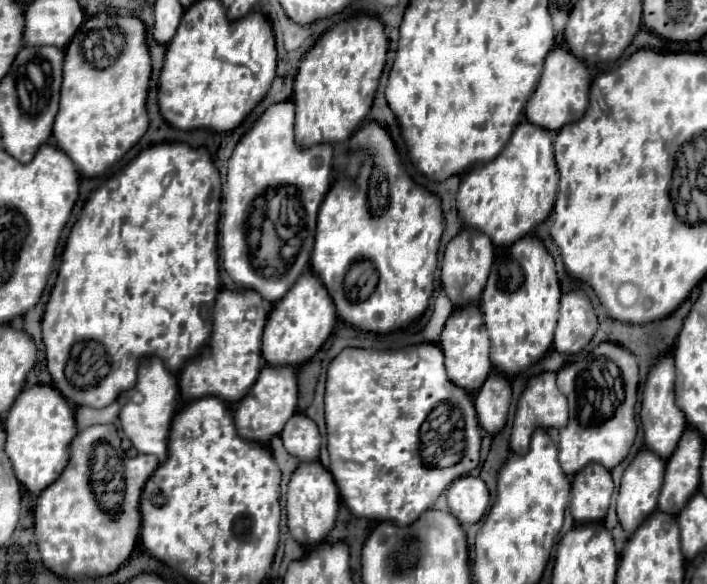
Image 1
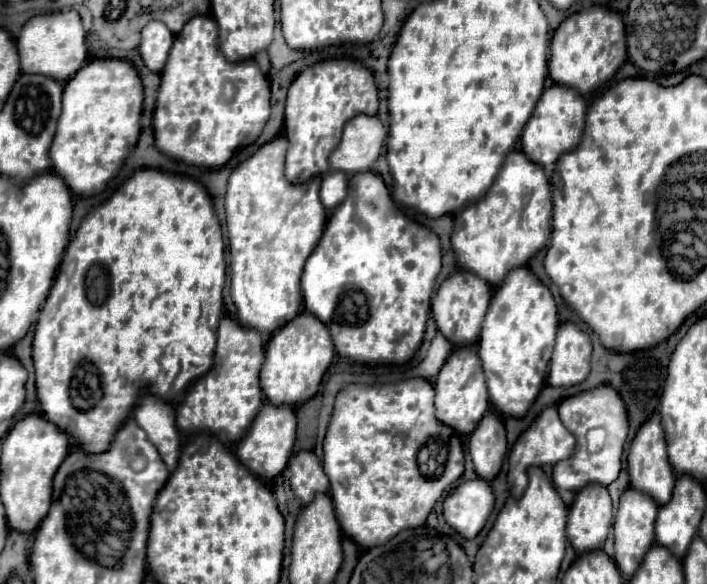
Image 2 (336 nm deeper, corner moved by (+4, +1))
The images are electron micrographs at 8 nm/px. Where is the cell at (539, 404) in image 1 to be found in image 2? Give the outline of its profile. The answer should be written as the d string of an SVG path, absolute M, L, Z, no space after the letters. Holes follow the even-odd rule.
M549 406L545 408L537 418L535 422L517 438L511 454L509 454L509 472L507 472L507 482L509 482L509 490L511 490L511 496L513 498L521 498L521 494L525 492L525 484L527 484L527 468L531 466L553 466L561 460L567 460L569 456L573 456L573 450L575 450L575 436L561 424L559 420L559 414L557 414L557 408L555 406Z

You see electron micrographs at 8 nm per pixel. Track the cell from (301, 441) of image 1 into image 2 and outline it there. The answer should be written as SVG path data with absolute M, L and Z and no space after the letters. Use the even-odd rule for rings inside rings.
M299 452L289 462L289 480L293 494L303 506L311 504L315 494L329 490L329 478L325 476L321 462L313 452Z

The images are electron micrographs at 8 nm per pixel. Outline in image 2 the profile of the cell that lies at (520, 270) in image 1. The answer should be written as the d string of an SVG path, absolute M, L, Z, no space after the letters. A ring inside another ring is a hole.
M515 268L509 272L509 280L505 280L491 298L477 350L487 380L489 400L503 416L523 418L541 392L549 356L555 346L557 326L557 306L549 288L541 284L529 268Z

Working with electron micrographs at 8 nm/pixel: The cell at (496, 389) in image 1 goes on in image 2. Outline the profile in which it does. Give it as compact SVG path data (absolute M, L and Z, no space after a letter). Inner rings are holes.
M487 412L485 420L481 420L481 428L469 436L469 454L473 460L475 474L491 482L503 464L507 452L507 440L505 440L505 426L497 418L497 414Z

